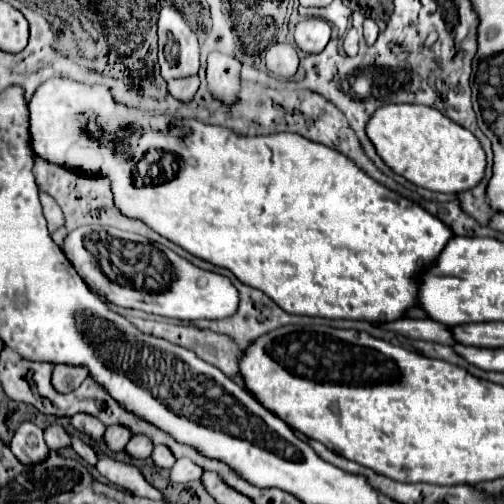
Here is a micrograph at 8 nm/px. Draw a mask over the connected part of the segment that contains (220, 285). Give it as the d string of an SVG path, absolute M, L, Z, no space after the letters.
M79 226L73 230L65 240L65 256L77 270L77 274L99 294L103 294L107 300L115 302L123 308L135 308L143 310L147 314L165 316L165 318L179 318L179 320L221 320L229 318L239 308L239 292L231 284L231 280L223 274L203 270L183 256L175 254L171 248L161 246L157 242L143 242L143 236L123 232L111 226Z

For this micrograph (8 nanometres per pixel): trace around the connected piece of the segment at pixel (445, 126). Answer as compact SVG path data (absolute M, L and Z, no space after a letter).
M413 104L381 106L369 120L367 136L375 144L383 162L415 186L433 192L459 194L475 188L485 176L487 156L477 136L435 108Z

